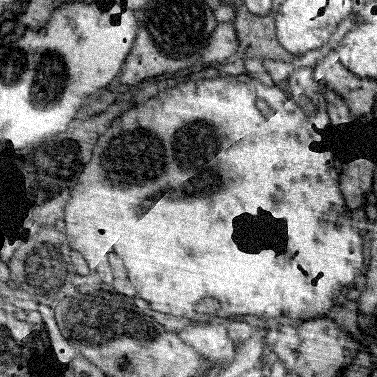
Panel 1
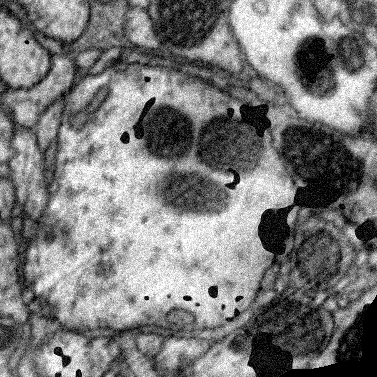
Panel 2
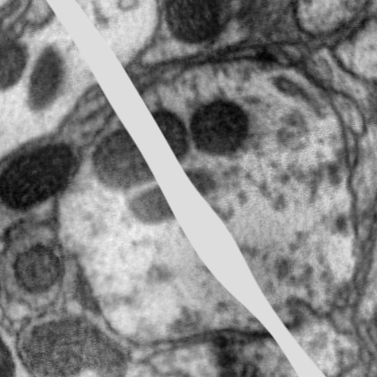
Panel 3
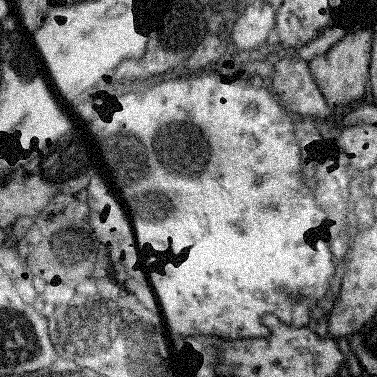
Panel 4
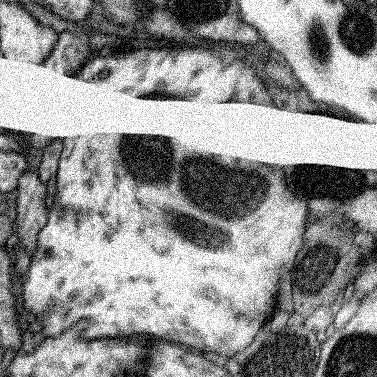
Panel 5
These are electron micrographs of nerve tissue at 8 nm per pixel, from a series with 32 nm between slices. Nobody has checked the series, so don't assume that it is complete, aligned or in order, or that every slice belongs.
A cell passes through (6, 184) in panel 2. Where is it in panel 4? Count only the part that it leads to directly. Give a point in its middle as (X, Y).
(365, 205)

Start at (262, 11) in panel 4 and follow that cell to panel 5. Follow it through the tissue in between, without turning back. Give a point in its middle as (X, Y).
(117, 7)

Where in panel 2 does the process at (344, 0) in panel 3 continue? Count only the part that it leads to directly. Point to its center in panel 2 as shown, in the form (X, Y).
(57, 7)

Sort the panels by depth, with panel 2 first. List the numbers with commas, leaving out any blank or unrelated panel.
2, 1, 3, 5, 4

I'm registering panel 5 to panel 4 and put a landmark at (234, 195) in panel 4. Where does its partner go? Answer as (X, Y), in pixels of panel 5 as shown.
(107, 198)

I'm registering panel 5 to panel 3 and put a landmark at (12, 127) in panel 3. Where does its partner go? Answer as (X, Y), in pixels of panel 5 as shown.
(351, 89)

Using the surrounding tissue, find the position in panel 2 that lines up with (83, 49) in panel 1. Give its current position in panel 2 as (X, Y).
(281, 37)

